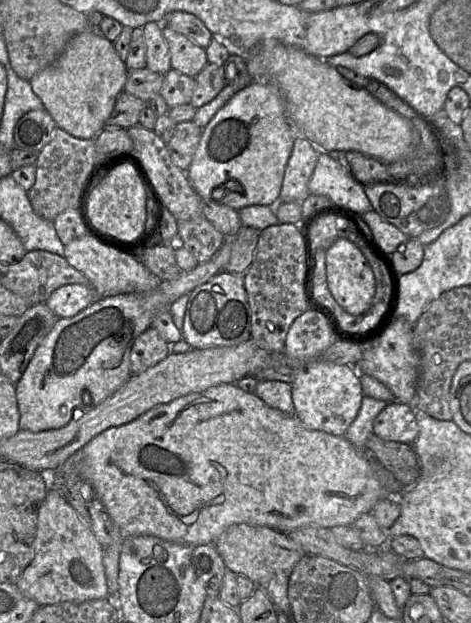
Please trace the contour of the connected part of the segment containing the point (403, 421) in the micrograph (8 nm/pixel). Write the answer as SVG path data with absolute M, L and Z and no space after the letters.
M399 401L388 403L374 419L373 432L384 440L413 444L419 433L415 410Z

